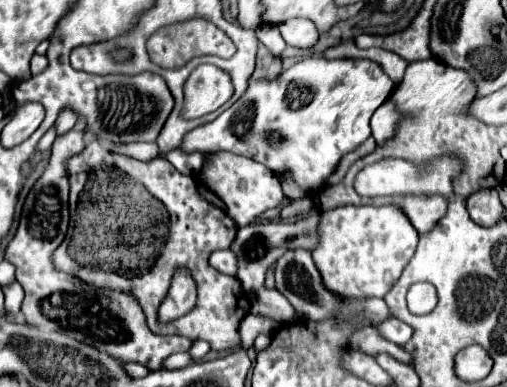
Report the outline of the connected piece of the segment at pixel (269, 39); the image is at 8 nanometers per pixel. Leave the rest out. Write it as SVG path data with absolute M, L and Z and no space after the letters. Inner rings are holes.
M259 26L255 30L255 34L269 48L271 54L275 54L275 56L283 54L283 50L285 50L287 44L285 44L285 40L283 40L283 36L281 36L281 32L279 32L277 26Z

